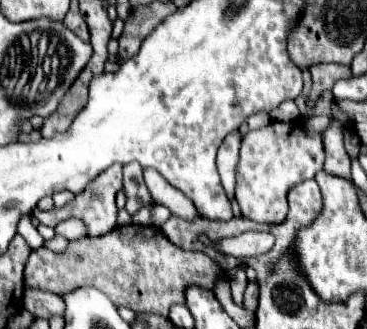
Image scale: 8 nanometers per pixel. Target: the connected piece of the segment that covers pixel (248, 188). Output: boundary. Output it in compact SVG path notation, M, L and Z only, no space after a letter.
M301 121L289 123L287 135L279 135L275 131L275 123L247 133L241 141L235 185L235 197L239 201L241 213L257 223L283 223L287 217L287 191L301 181L313 179L323 169L323 159L325 151L321 133L311 137Z

